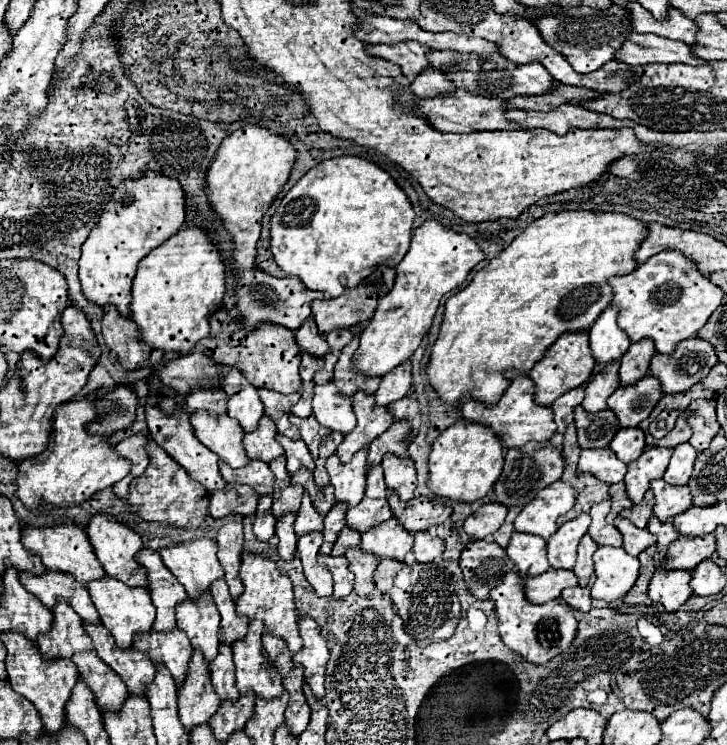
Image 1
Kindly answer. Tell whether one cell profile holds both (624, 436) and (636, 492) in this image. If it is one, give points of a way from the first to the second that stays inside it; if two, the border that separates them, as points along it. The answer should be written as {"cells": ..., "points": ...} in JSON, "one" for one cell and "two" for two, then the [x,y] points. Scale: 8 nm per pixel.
{"cells":"two","points":[[627,464],[636,461],[643,454],[643,451],[647,447]]}

